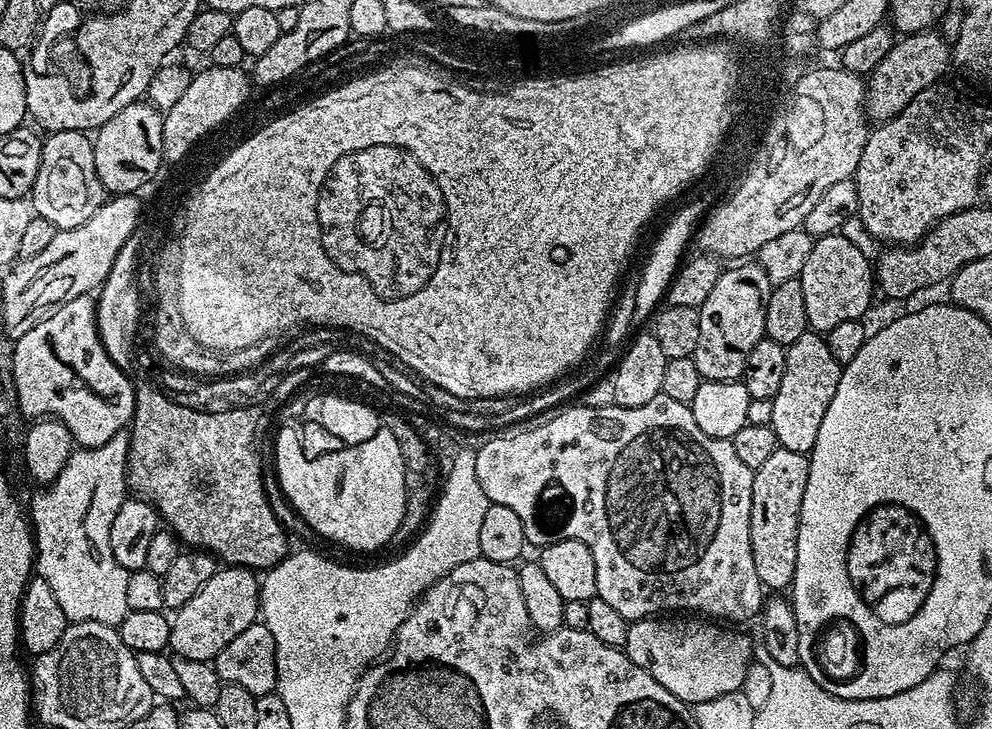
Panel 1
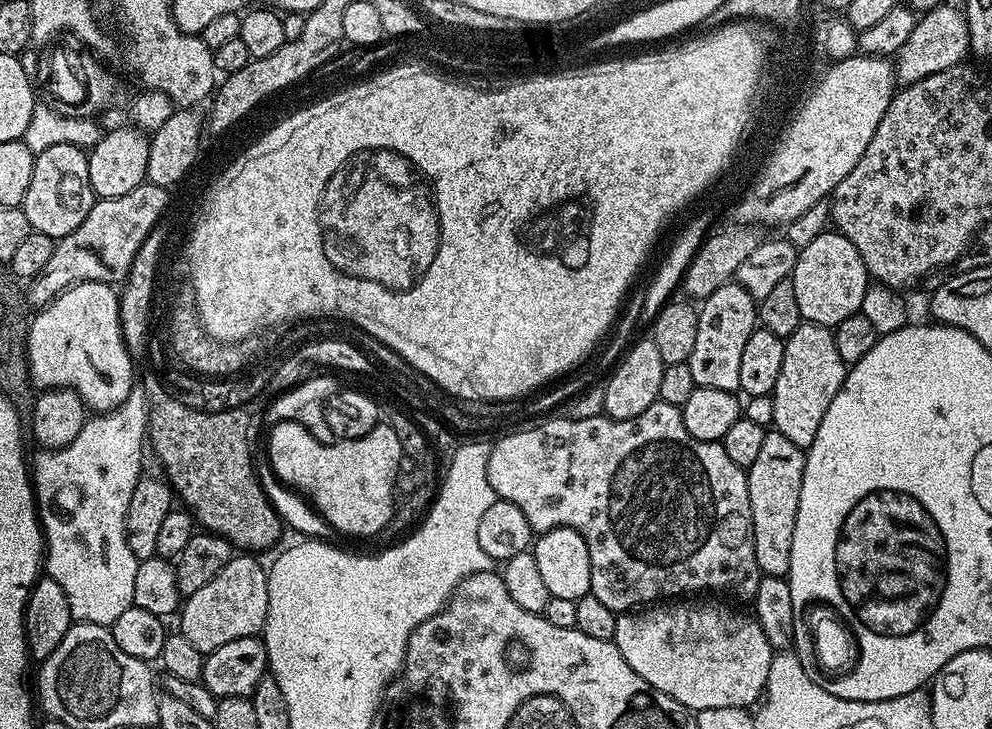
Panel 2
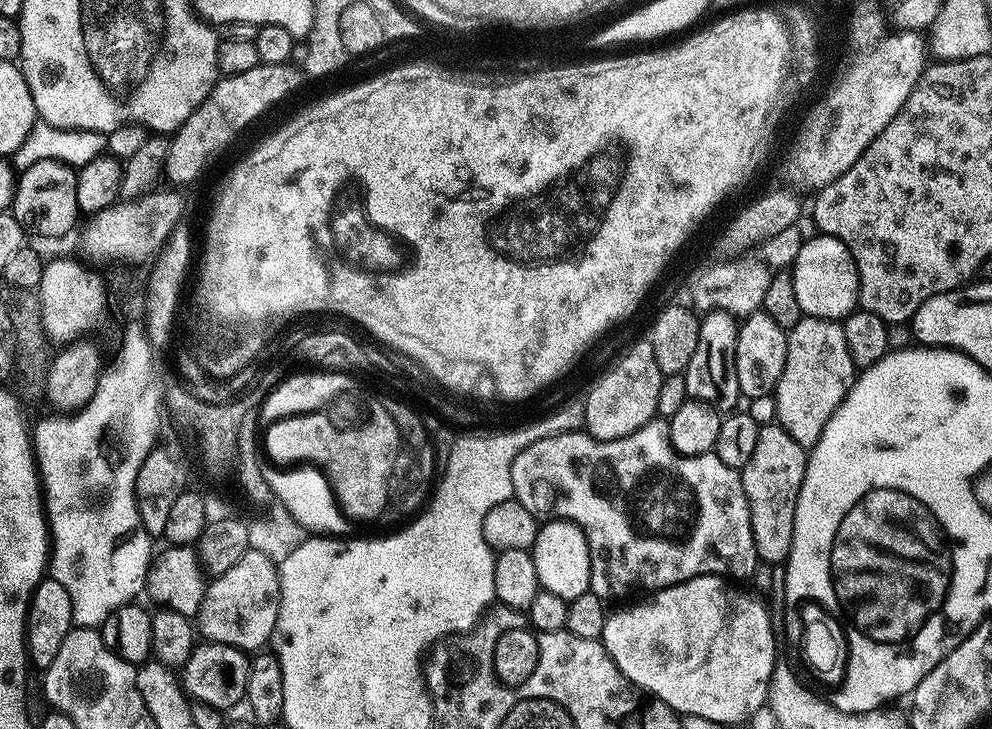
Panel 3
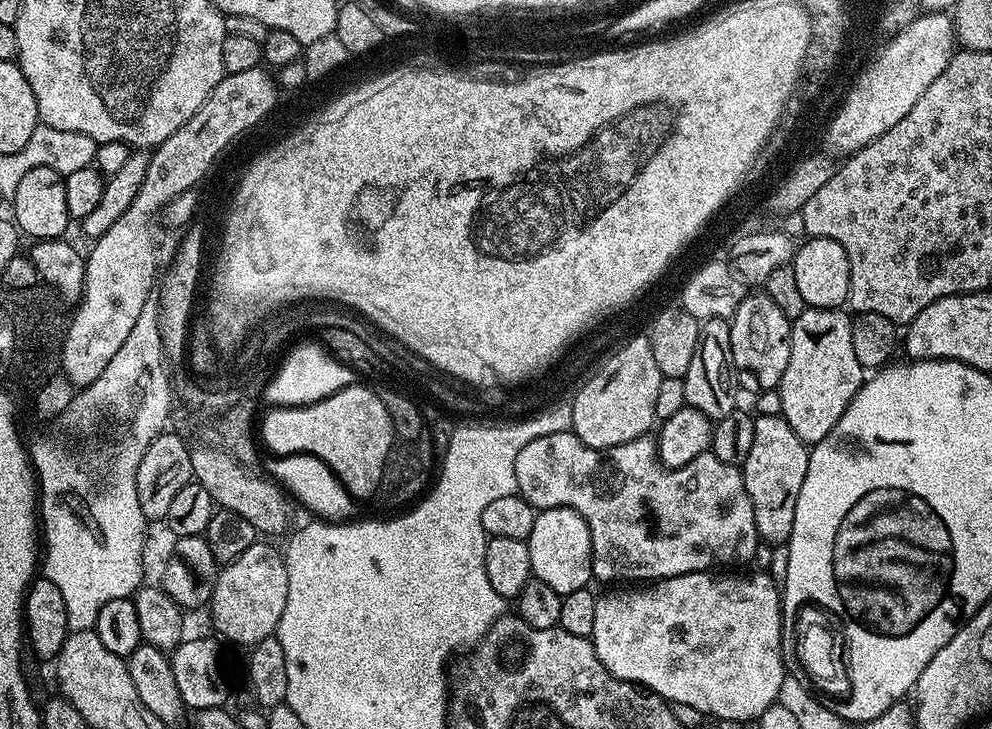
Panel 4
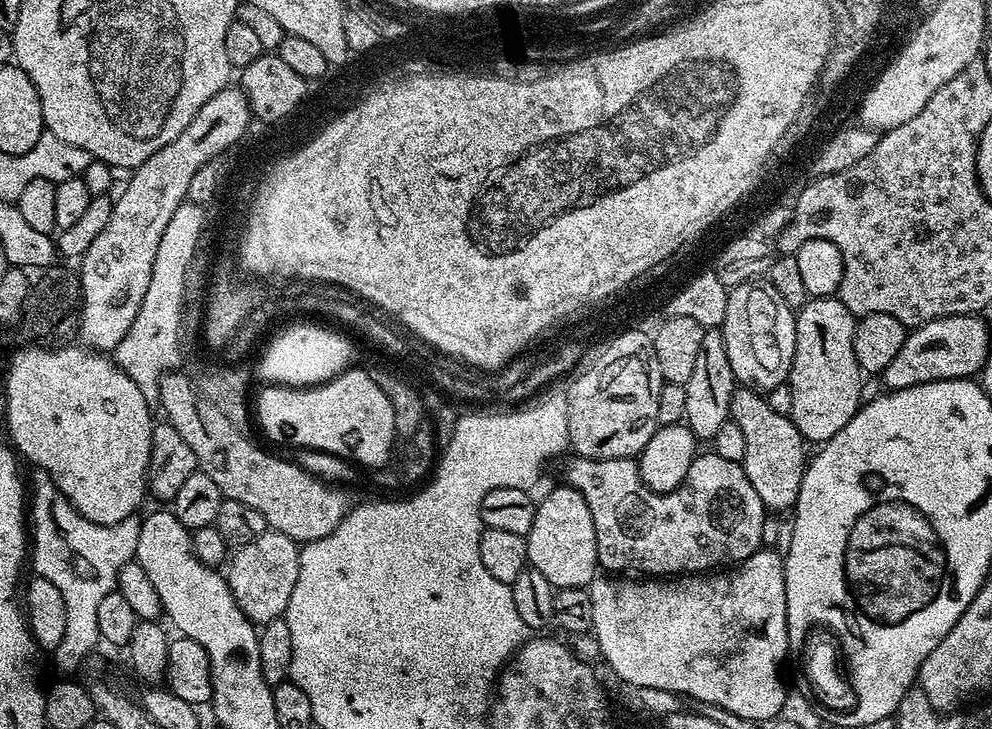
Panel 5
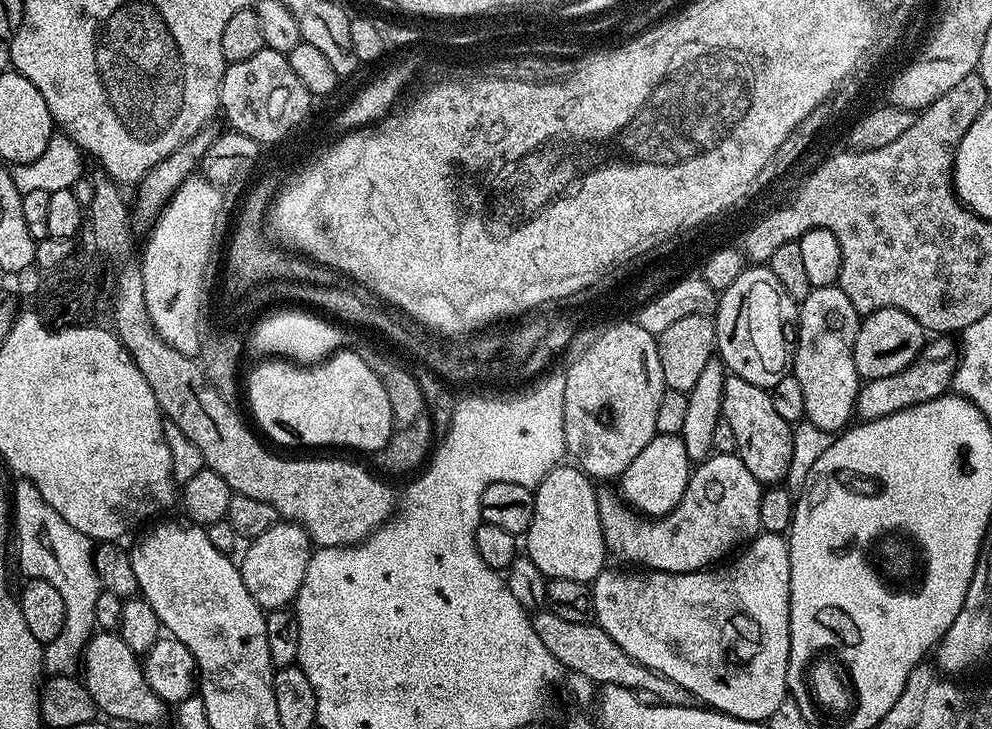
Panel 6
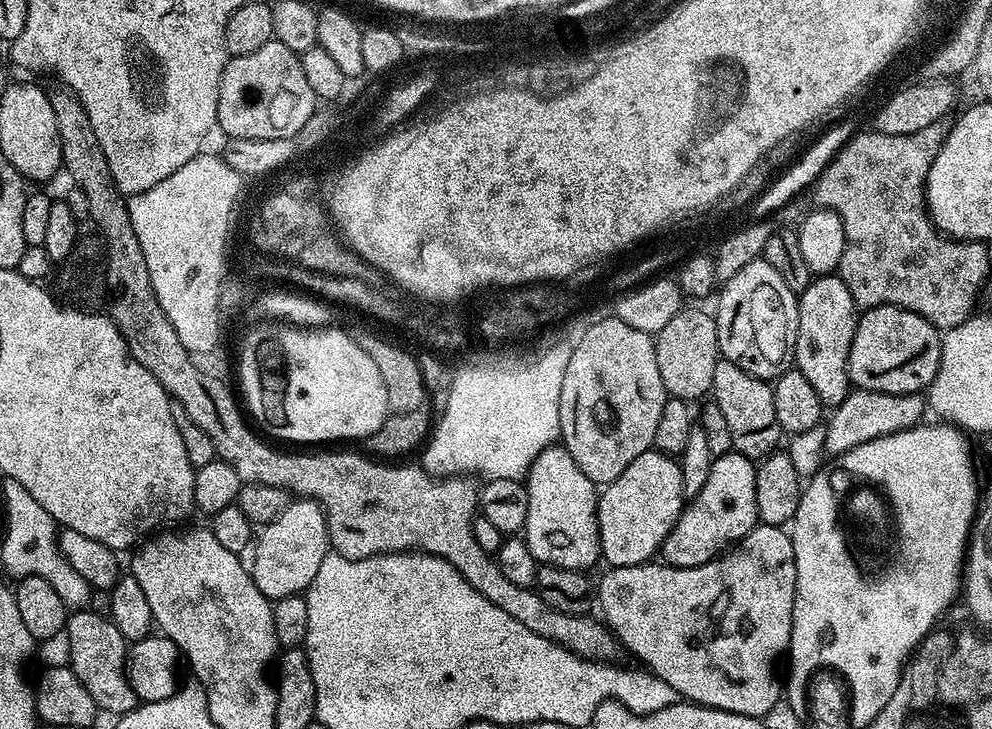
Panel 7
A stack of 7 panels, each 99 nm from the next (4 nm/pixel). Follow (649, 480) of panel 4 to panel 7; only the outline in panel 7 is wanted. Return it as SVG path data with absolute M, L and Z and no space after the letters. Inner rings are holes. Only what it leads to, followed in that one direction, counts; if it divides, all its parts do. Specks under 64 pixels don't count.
M733 450L715 457L706 486L685 503L678 522L666 538L662 549L663 563L673 564L675 568L702 566L739 544L758 523L755 477L756 464L740 452Z

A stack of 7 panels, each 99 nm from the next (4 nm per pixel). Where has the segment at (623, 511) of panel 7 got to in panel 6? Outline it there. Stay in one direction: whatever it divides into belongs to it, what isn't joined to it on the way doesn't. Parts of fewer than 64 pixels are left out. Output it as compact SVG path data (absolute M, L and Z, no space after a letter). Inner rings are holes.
M655 435L645 446L642 454L626 466L626 470L618 478L619 495L629 508L640 513L641 516L655 518L665 516L682 498L688 485L690 475L690 461L686 454L686 446L678 436Z

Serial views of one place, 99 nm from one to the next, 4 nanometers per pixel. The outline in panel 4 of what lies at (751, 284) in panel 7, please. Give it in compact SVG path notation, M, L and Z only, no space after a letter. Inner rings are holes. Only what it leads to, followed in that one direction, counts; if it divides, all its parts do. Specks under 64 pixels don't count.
M763 294L745 295L744 300L738 306L738 310L730 318L730 350L732 351L732 366L736 370L736 379L739 387L751 394L759 394L770 390L779 389L780 379L786 370L786 362L790 362L790 334L792 333L792 321L774 306L774 302Z

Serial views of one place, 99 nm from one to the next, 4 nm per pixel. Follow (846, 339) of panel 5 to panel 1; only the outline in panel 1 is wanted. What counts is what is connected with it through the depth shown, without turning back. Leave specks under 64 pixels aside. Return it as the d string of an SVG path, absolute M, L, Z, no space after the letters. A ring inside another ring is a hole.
M815 330L804 332L798 342L787 345L786 370L778 394L774 394L771 401L771 425L779 447L811 453L814 442L818 442L822 418L826 418L826 409L834 398L834 390L838 390L841 371L841 364L834 358L834 354L830 354L827 339Z

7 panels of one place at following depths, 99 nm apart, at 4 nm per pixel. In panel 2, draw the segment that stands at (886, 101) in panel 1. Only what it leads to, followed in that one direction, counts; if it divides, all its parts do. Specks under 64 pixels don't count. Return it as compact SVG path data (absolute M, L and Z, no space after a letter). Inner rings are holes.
M942 2L937 8L927 9L917 19L910 38L906 38L894 57L896 79L901 85L913 84L930 74L938 74L965 63L964 55L969 55L970 52L970 30L967 15L957 8L951 8L948 2Z

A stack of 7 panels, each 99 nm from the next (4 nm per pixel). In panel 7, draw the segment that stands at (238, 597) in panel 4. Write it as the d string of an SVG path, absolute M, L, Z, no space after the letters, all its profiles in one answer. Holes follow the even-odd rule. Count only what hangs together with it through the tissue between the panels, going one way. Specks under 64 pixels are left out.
M293 499L286 510L282 510L282 514L274 518L274 522L259 529L254 540L254 551L251 553L252 564L250 560L252 581L254 586L258 586L258 590L262 590L264 597L273 602L287 596L307 593L307 588L317 583L322 558L329 555L328 523L324 517L324 509L314 500Z

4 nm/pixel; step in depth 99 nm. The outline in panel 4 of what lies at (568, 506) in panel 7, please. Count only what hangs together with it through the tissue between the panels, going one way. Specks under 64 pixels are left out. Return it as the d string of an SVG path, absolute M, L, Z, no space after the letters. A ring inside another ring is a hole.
M546 508L537 511L534 530L530 530L527 541L535 579L546 582L546 586L550 586L562 598L574 590L589 587L593 579L590 530L573 508Z

